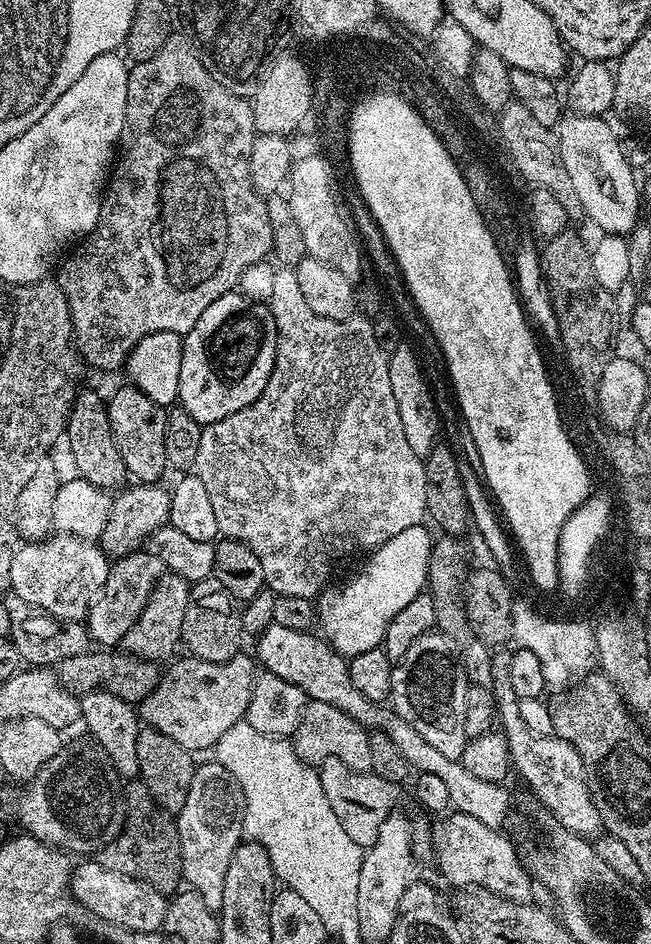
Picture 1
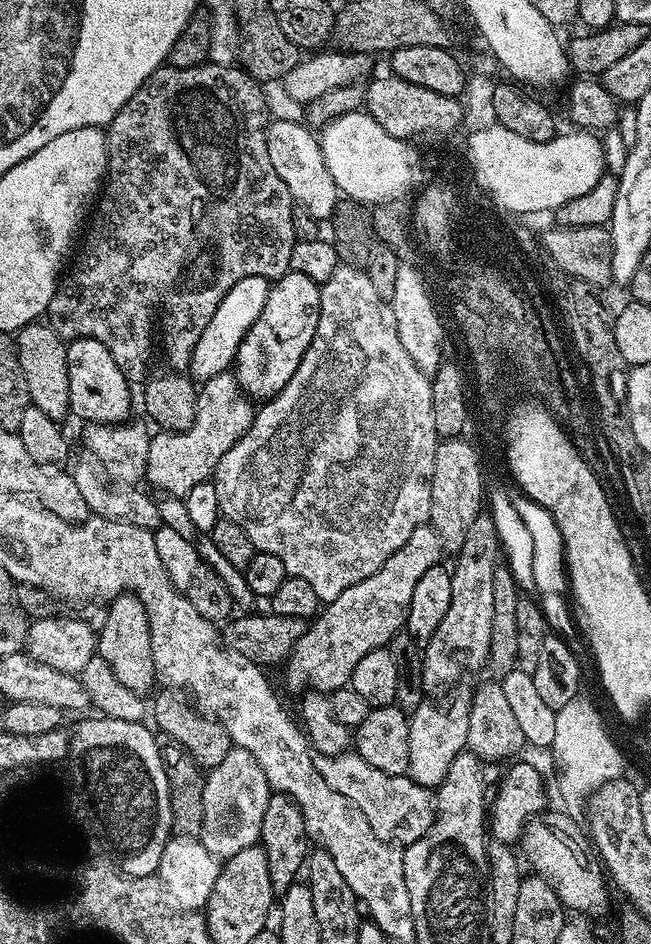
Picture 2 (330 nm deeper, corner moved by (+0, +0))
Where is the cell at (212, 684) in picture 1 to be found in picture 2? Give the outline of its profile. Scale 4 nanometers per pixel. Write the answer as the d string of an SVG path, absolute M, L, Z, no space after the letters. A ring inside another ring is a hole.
M431 526L414 530L414 534L406 538L406 546L398 546L398 550L394 550L370 578L354 582L354 586L342 590L338 598L327 601L298 638L283 665L289 690L295 694L305 690L331 694L349 687L358 662L371 651L391 645L396 631L407 625L414 586L430 566L441 563L440 552L440 539Z

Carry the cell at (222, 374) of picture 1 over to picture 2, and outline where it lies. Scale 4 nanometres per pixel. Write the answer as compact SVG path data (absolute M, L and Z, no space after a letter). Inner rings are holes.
M288 271L268 289L266 306L238 346L234 375L244 395L256 402L271 400L294 378L320 317L320 285L306 274Z

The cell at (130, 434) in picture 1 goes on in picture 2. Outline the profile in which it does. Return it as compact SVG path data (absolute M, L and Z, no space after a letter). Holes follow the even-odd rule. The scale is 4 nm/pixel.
M78 338L68 344L66 366L70 378L70 412L80 422L118 424L129 419L132 412L130 381L122 374L114 354L94 338Z

